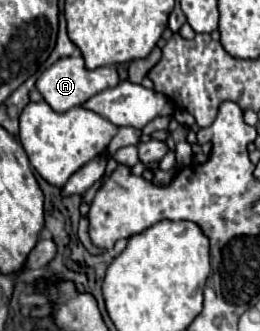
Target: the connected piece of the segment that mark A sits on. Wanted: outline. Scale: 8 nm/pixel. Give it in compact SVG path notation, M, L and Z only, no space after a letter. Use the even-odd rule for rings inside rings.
M66 57L66 59L58 59L52 67L48 67L36 81L36 89L40 91L40 95L44 97L44 101L56 111L56 113L66 113L72 107L80 107L84 105L90 97L94 97L96 93L116 87L118 85L118 73L114 67L98 67L94 71L84 67L84 59L82 57Z

